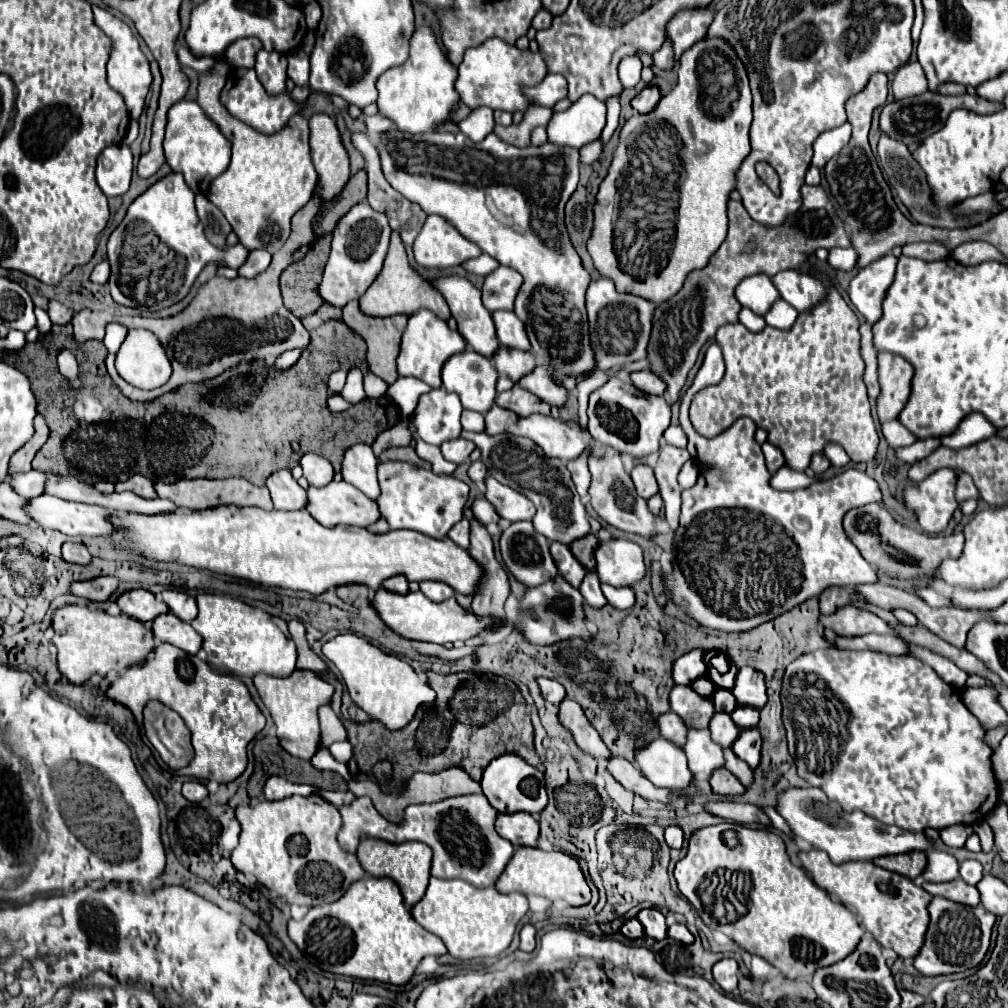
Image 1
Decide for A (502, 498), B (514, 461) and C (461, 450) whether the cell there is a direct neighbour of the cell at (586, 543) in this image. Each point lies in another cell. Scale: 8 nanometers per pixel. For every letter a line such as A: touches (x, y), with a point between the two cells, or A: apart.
A: apart
B: touches (579, 538)
C: apart

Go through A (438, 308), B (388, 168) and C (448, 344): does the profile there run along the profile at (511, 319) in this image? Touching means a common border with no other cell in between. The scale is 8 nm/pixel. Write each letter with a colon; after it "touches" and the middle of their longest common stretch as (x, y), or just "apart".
A: apart
B: touches (525, 328)
C: apart

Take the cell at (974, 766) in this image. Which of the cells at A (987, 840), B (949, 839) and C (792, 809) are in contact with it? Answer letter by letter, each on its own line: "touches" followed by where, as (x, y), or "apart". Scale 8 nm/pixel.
A: touches (978, 822)
B: touches (954, 825)
C: touches (862, 812)

